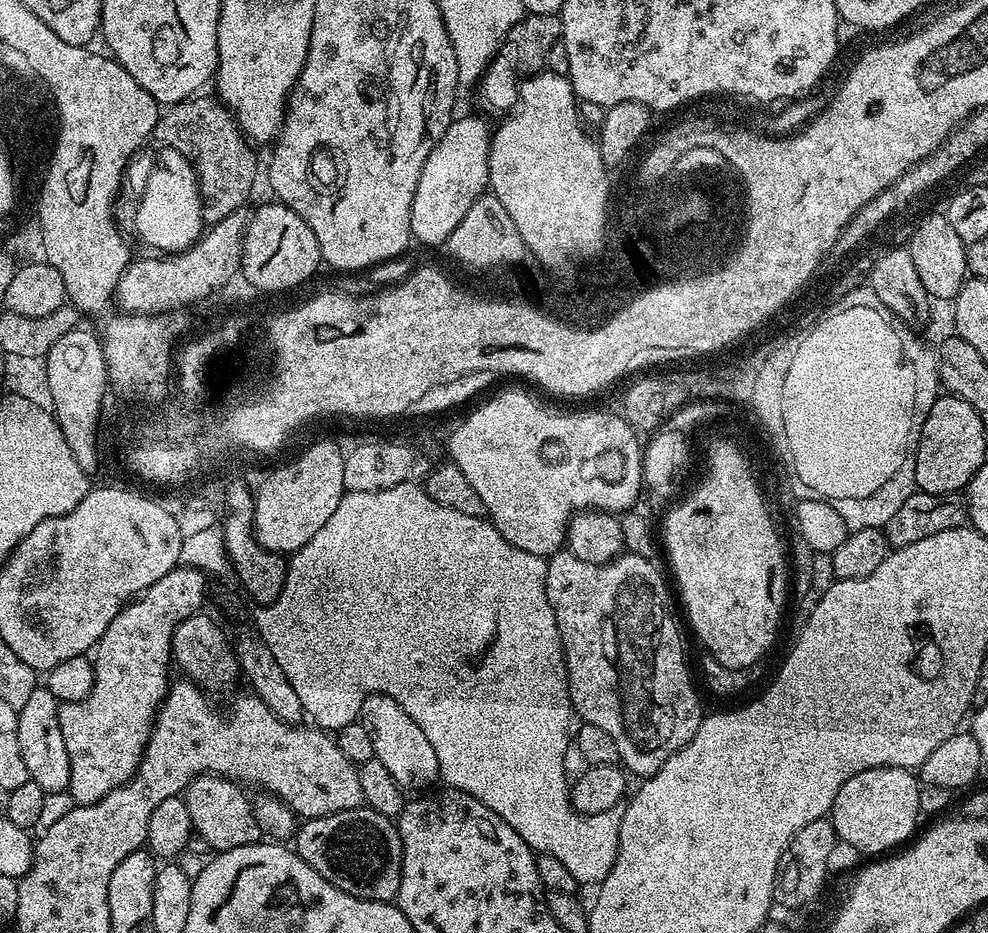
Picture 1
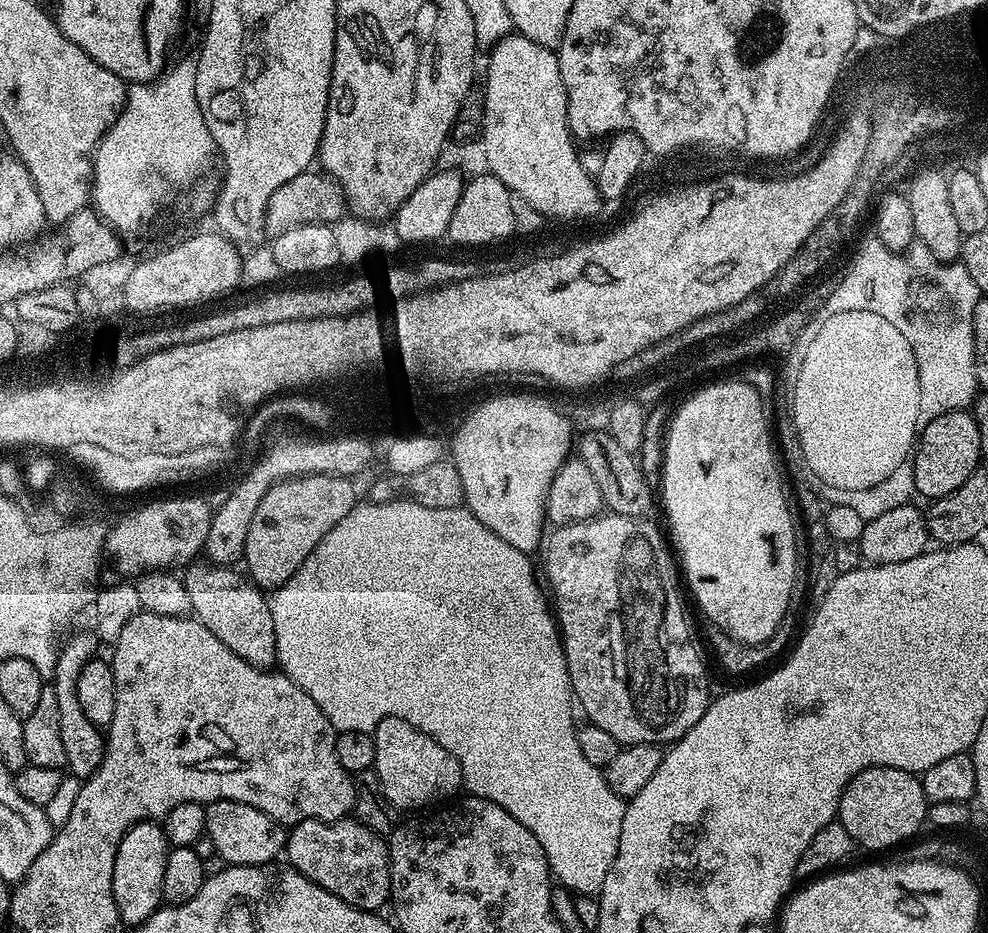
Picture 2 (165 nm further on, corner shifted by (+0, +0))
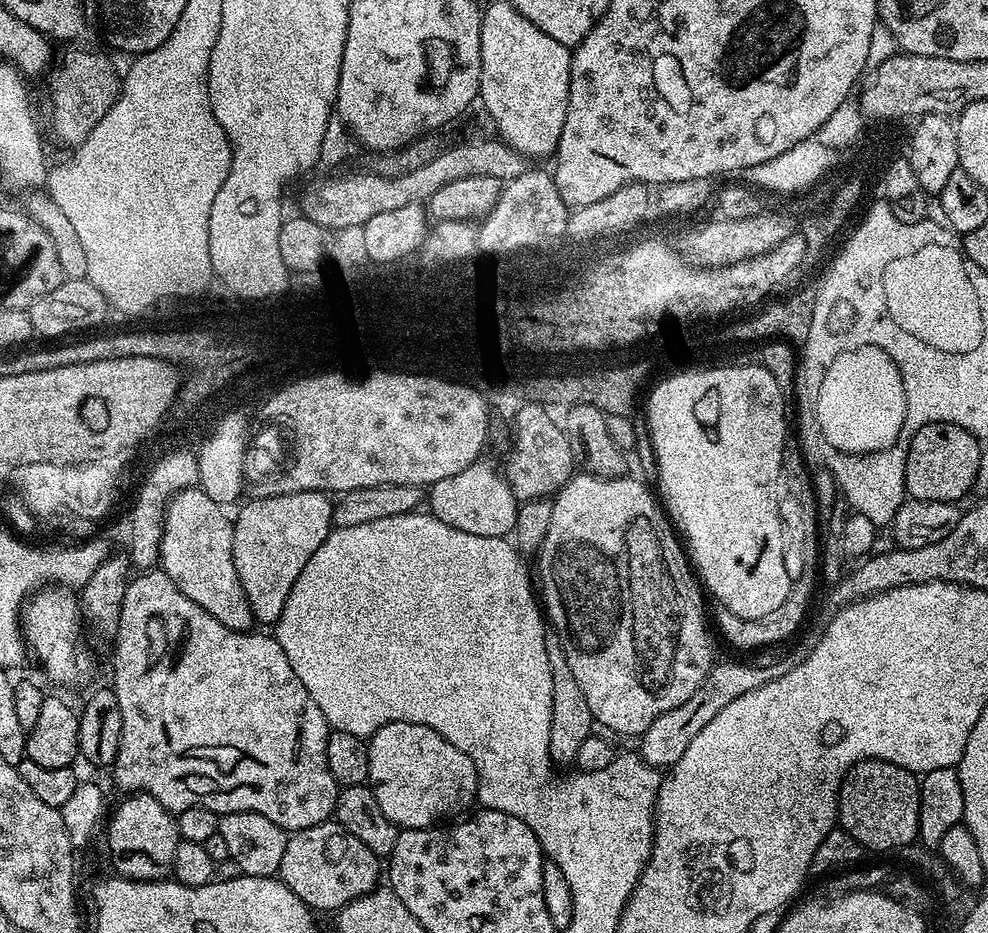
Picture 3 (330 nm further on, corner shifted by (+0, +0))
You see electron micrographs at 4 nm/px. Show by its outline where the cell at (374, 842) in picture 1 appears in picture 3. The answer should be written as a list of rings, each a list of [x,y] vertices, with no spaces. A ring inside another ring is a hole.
[[[325,822],[289,835],[278,879],[294,890],[308,908],[317,913],[335,913],[378,887],[382,880],[382,860],[370,846],[358,842],[350,830],[335,822]]]

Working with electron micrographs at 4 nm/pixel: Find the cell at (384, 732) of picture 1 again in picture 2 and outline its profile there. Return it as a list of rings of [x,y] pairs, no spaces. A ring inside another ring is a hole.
[[[388,716],[382,722],[378,722],[374,735],[376,737],[374,773],[376,772],[377,780],[375,783],[393,808],[424,810],[437,802],[455,797],[457,795],[455,792],[461,791],[464,775],[458,766],[458,758],[454,758],[450,750],[438,746],[438,742],[430,738],[430,734],[422,734],[422,730],[410,726],[410,722],[402,718]]]

